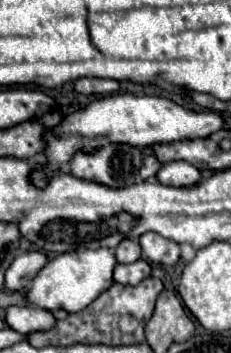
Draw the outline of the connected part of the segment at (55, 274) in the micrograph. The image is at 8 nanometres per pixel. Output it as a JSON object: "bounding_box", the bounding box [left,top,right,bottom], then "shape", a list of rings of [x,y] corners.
{"bounding_box":[26,249,116,313],"shape":[[[84,249],[84,251],[62,253],[56,259],[48,261],[38,271],[32,287],[26,293],[26,301],[46,311],[56,311],[62,307],[66,307],[68,313],[82,311],[84,307],[88,307],[88,303],[92,303],[104,289],[108,289],[114,283],[112,279],[114,265],[116,265],[116,259],[110,249],[96,249],[96,251]]]}

